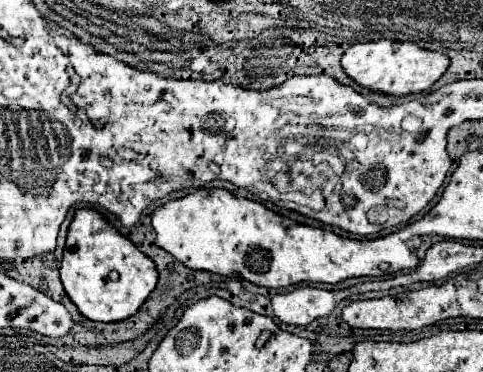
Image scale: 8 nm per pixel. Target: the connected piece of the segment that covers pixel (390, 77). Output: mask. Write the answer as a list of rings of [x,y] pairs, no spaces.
[[[388,39],[356,43],[342,55],[342,69],[352,81],[356,81],[364,89],[394,97],[422,93],[430,89],[444,75],[448,65],[450,61],[444,53],[420,49],[416,43],[398,43]]]

